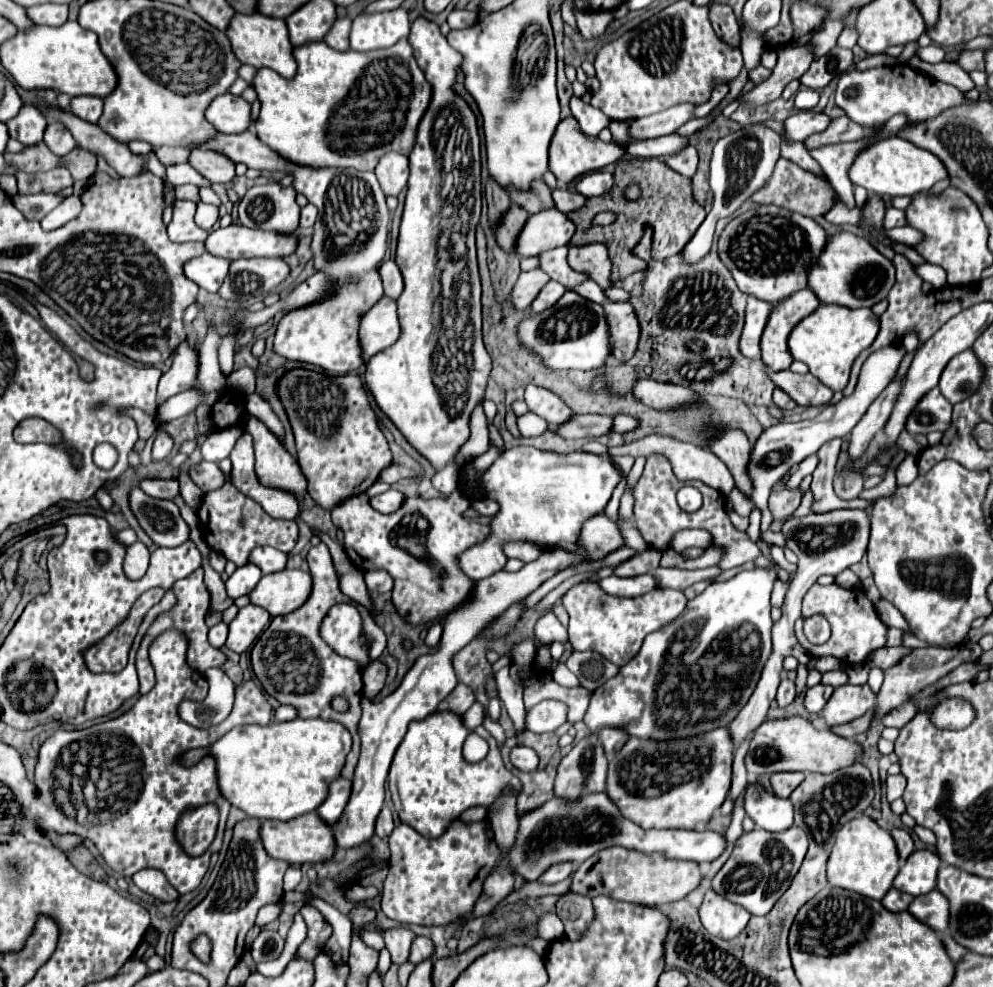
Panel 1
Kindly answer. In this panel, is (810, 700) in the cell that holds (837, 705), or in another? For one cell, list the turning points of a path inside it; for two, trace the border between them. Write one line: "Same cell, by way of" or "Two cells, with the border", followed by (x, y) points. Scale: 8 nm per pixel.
Two cells, with the border (821, 712), (823, 710), (823, 707), (825, 707), (825, 705), (827, 704), (827, 701), (829, 701), (829, 699), (831, 698), (834, 688)

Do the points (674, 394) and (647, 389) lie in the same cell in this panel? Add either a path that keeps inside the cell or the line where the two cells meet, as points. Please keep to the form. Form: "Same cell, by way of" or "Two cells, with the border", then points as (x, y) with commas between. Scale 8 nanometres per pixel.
Same cell, by way of (660, 389)

